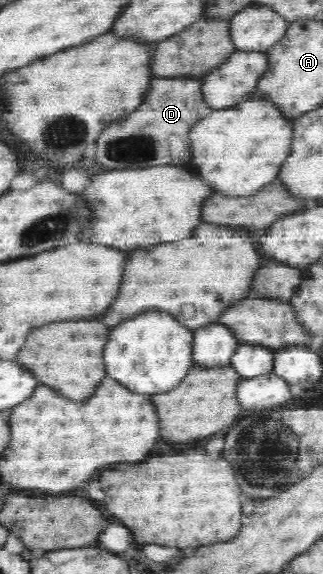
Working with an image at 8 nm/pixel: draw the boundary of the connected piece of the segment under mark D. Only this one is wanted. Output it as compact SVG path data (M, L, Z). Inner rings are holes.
M151 77L149 85L146 86L145 89L145 97L143 97L143 103L141 105L137 105L137 109L133 109L133 113L129 113L129 115L125 115L125 117L121 117L121 119L117 119L117 121L113 121L107 129L103 130L103 133L99 135L99 139L97 139L97 153L95 153L95 161L99 163L99 165L103 165L105 169L147 169L147 167L153 167L153 165L171 165L171 161L175 161L177 166L185 166L179 165L179 161L181 163L187 163L186 159L189 158L190 153L190 145L189 140L187 139L187 131L189 131L189 127L193 125L196 121L199 121L202 117L205 117L203 113L209 113L212 110L203 100L201 99L201 88L198 87L199 81L195 81L195 78L184 77L184 78L155 78Z

